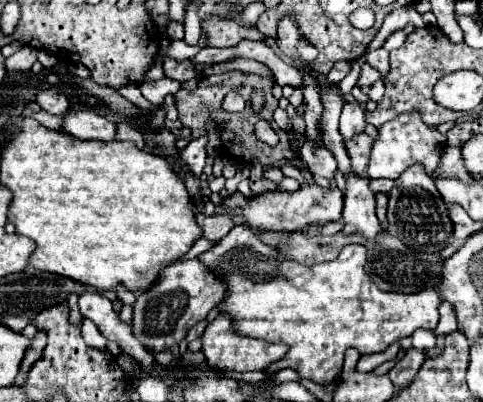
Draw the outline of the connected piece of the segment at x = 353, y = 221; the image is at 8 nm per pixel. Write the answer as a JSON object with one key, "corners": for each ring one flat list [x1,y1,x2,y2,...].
{"corners":[[355,172,345,176,345,234,361,232,365,234,365,238,377,238,377,234,381,232,381,224,375,216,375,192,369,188,369,180,369,176]]}

